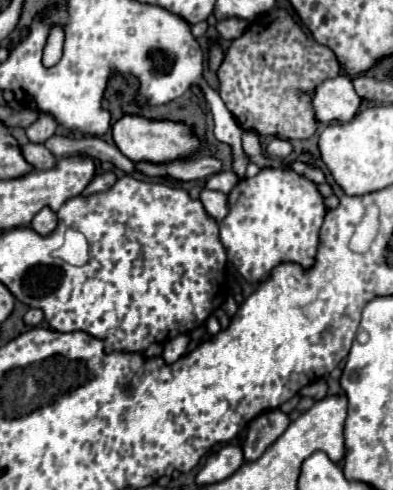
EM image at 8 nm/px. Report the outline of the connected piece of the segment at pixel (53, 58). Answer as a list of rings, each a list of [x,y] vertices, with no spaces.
[[[52,26],[48,40],[46,40],[46,46],[44,46],[42,64],[46,68],[56,66],[62,58],[62,50],[64,50],[64,30],[62,30],[62,26]]]

